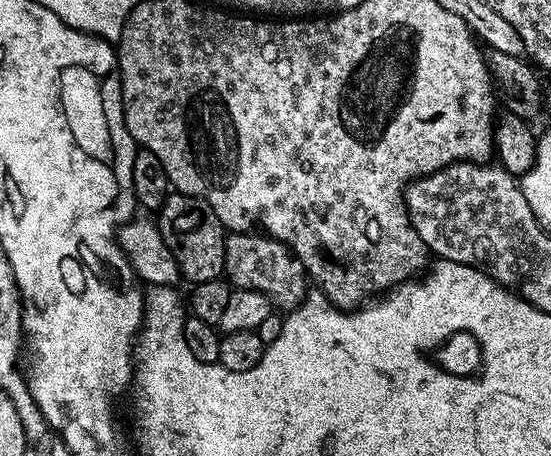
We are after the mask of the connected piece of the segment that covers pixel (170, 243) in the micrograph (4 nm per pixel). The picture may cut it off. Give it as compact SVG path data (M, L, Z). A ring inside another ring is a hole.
M169 192L164 204L158 210L158 224L166 247L174 255L180 268L181 278L192 285L219 281L224 277L224 224L214 211L200 197L185 193Z

